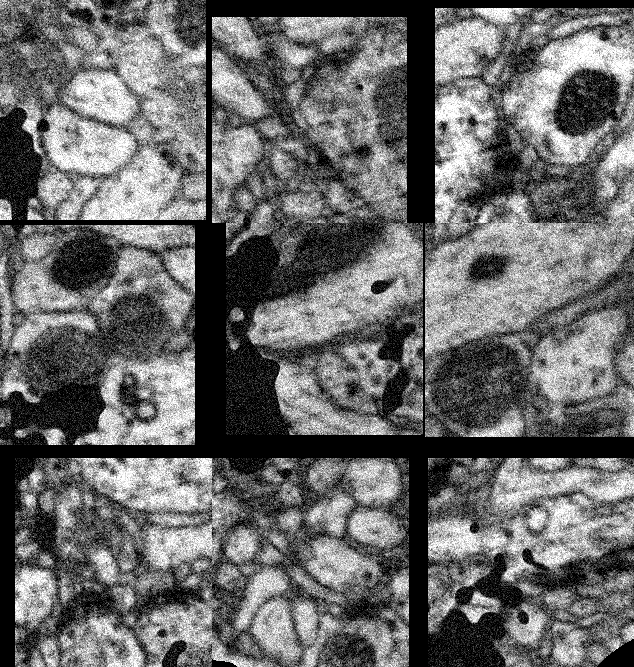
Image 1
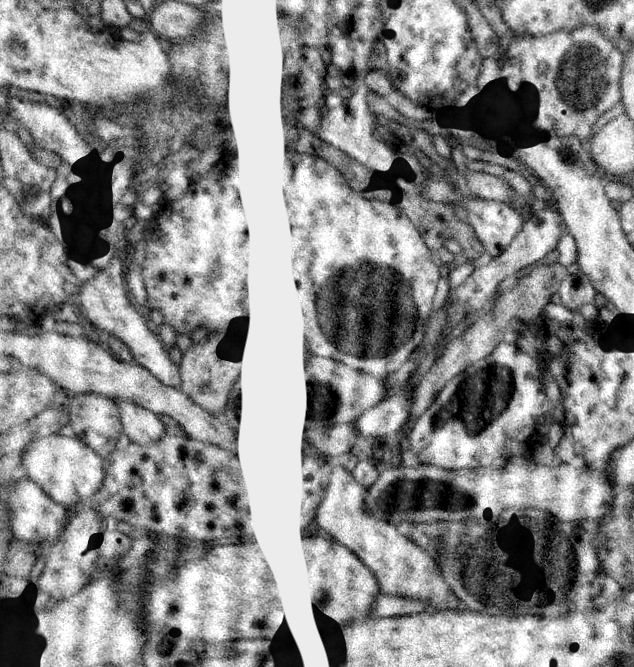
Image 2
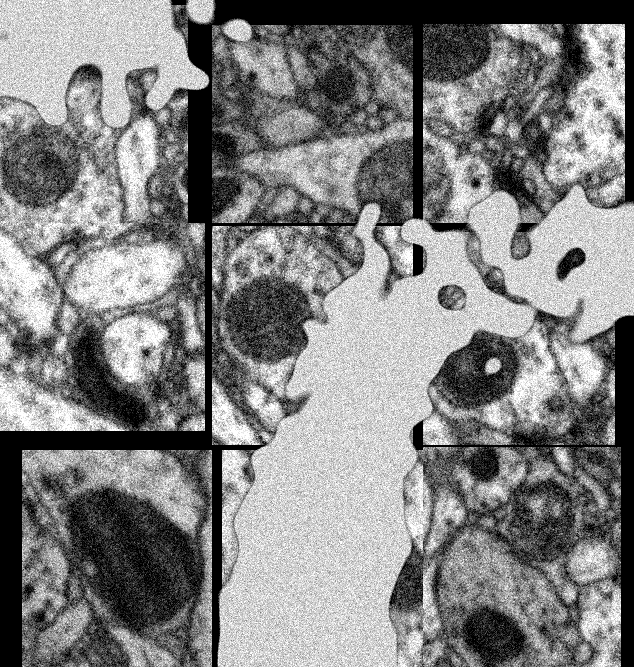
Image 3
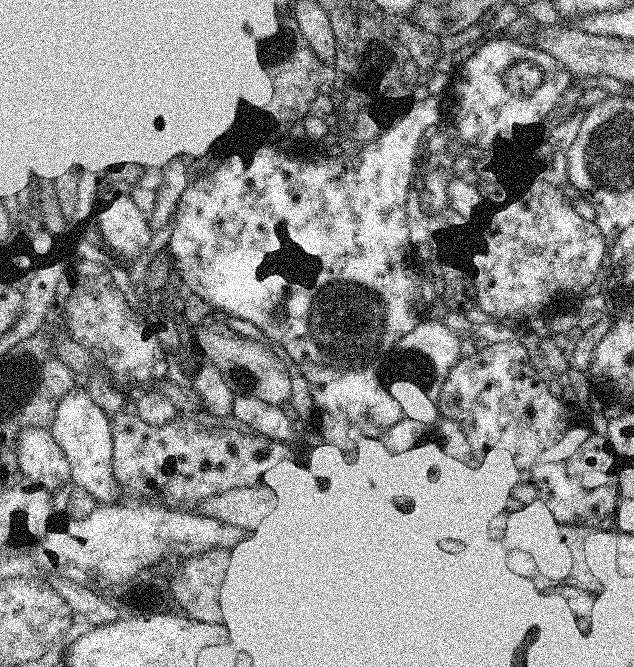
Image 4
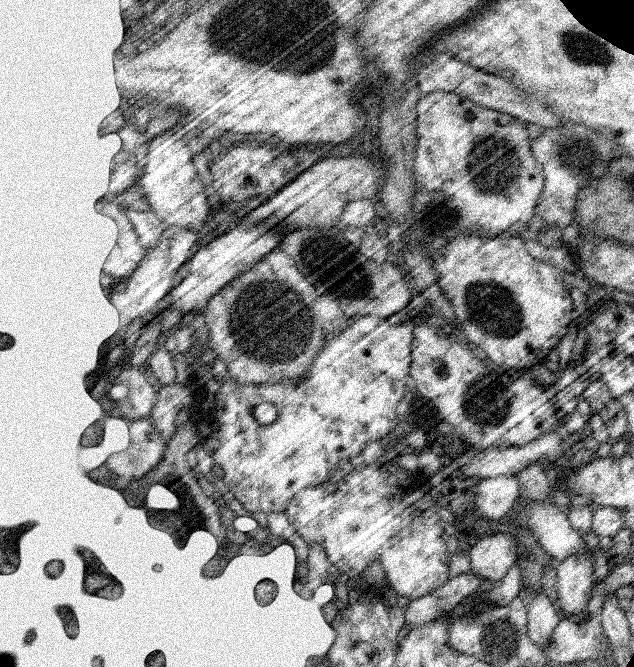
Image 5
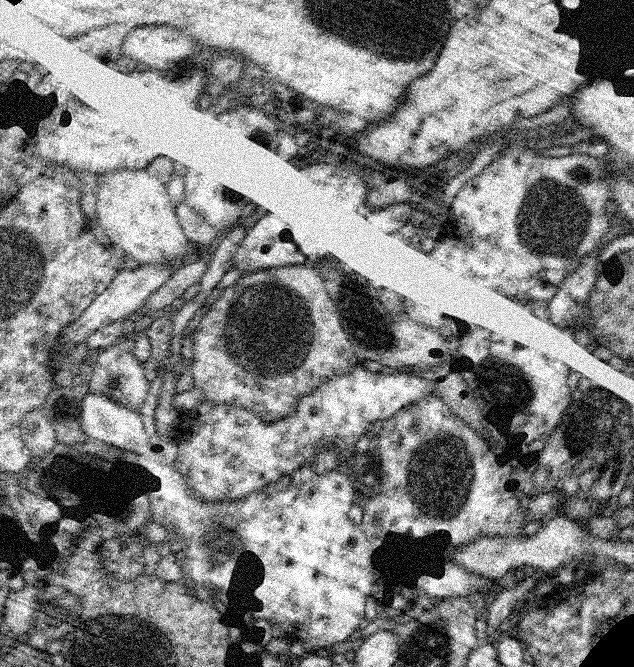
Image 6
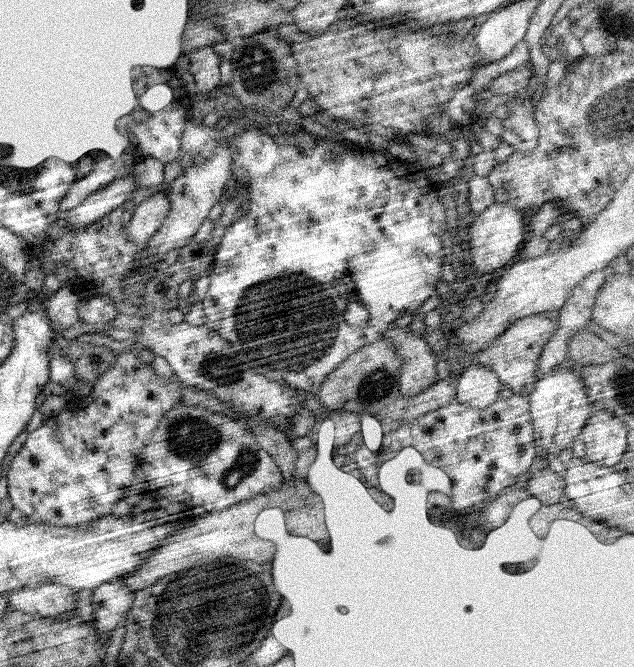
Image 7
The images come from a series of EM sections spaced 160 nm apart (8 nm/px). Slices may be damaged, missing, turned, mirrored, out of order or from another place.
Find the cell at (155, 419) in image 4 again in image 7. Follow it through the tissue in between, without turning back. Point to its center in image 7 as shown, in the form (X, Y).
(478, 388)

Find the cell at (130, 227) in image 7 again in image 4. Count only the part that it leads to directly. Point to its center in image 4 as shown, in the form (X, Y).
(464, 198)

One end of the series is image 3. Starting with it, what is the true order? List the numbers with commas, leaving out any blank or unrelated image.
3, 6, 5, 1, 2, 7, 4

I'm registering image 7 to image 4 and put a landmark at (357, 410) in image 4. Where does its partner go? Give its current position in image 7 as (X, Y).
(276, 410)

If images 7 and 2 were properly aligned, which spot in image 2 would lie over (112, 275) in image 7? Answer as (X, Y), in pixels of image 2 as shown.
(507, 210)

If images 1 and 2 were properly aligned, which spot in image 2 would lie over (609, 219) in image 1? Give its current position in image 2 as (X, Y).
(496, 278)

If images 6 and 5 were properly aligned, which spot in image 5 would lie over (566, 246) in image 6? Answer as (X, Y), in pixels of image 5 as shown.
(522, 189)

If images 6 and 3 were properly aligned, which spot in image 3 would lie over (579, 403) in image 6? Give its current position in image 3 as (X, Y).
(517, 506)

